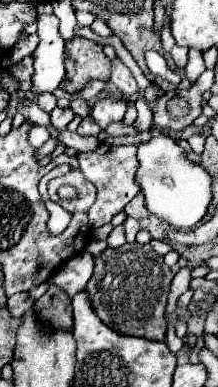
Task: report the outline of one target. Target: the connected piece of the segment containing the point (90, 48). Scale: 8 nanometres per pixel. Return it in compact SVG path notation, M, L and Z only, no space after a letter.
M75 37L69 45L69 53L77 63L77 71L73 75L73 79L69 81L69 85L65 87L67 93L77 93L81 91L87 83L91 83L93 79L109 79L111 73L111 61L107 59L107 55L103 53L103 47L97 45L95 41L83 39L83 37Z

